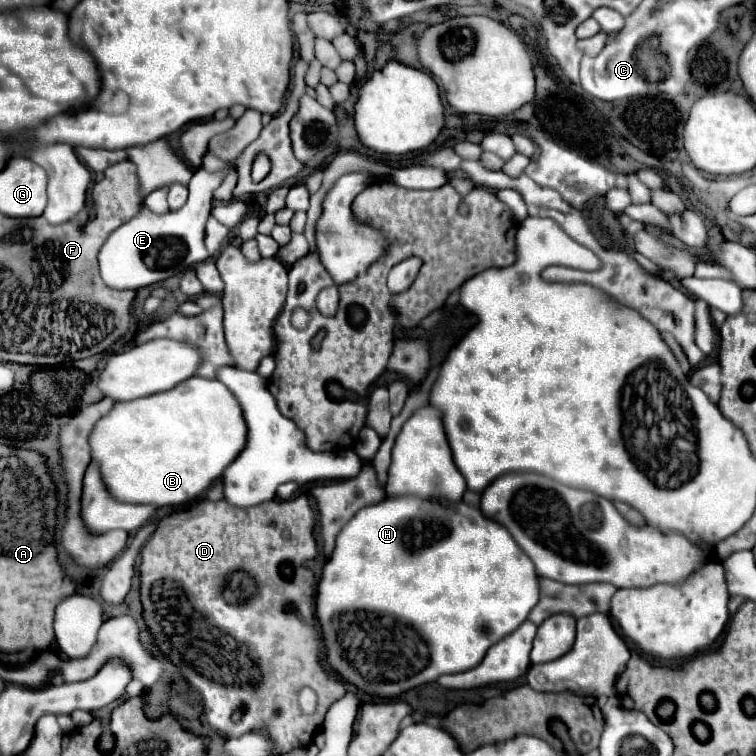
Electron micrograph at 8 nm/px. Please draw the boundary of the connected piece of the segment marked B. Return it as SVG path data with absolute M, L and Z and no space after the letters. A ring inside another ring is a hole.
M195 377L173 391L117 403L97 423L89 443L115 499L167 507L197 499L223 475L245 449L247 423L239 401L221 381Z

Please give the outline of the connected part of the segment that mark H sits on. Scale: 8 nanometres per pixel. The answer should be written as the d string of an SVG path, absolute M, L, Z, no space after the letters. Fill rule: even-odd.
M415 495L387 497L385 501L377 505L369 505L357 511L357 515L345 525L345 531L337 535L337 547L331 555L331 561L323 567L323 577L317 587L317 619L323 629L323 639L327 643L327 659L331 667L355 687L367 691L369 695L377 695L385 699L397 697L403 691L409 691L417 685L437 681L437 677L445 673L461 673L461 671L469 671L477 667L483 661L487 649L493 643L507 637L509 633L513 633L517 625L521 625L527 619L529 611L537 603L539 603L539 581L537 581L535 565L521 551L521 547L515 543L515 539L509 535L509 531L501 523L487 519L479 507L467 505L465 501L449 503L445 507L437 501L425 501Z

